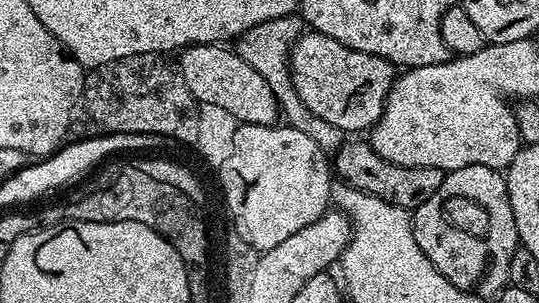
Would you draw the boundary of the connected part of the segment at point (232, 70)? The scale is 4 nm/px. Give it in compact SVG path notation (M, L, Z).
M194 44L180 53L179 71L187 90L199 102L223 106L242 124L276 124L279 120L277 99L263 74L255 66L247 66L232 47L215 44Z

